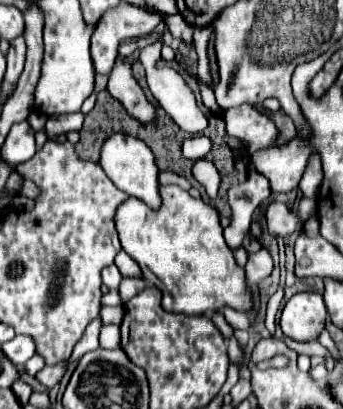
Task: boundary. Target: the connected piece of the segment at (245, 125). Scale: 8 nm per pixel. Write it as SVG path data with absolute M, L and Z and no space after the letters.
M244 103L240 107L228 109L224 113L224 123L228 135L240 139L250 155L276 145L278 129L274 121L254 105Z

